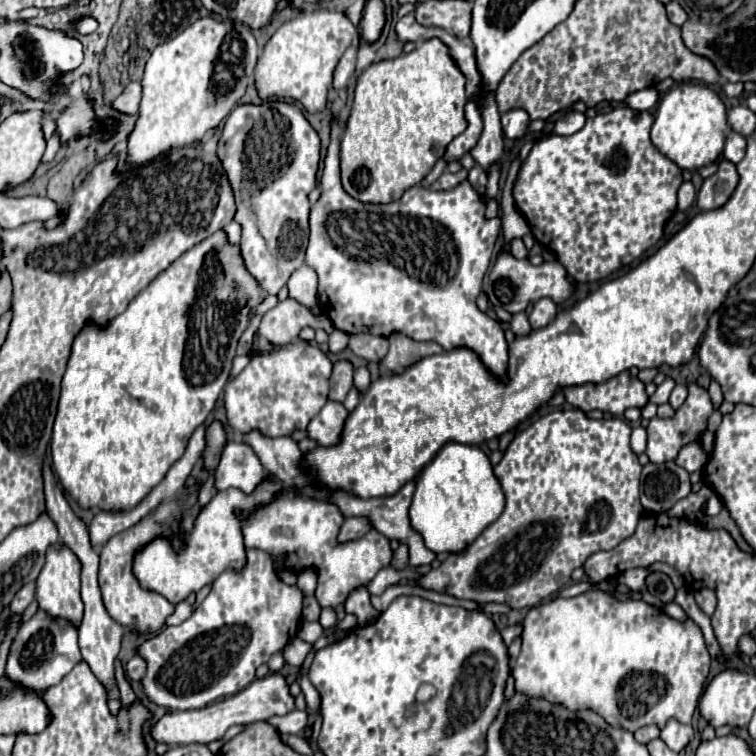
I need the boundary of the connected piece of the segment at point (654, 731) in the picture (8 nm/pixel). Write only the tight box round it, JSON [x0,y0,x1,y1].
[635,724,659,744]

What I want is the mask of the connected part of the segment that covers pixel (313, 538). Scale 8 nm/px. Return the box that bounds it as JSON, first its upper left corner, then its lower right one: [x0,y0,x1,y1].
[243,490,393,608]

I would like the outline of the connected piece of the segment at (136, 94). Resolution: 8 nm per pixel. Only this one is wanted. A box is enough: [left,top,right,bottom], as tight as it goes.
[111,82,141,114]

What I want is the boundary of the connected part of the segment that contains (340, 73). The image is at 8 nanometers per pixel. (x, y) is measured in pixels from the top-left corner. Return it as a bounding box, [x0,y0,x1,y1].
[333,44,357,88]

